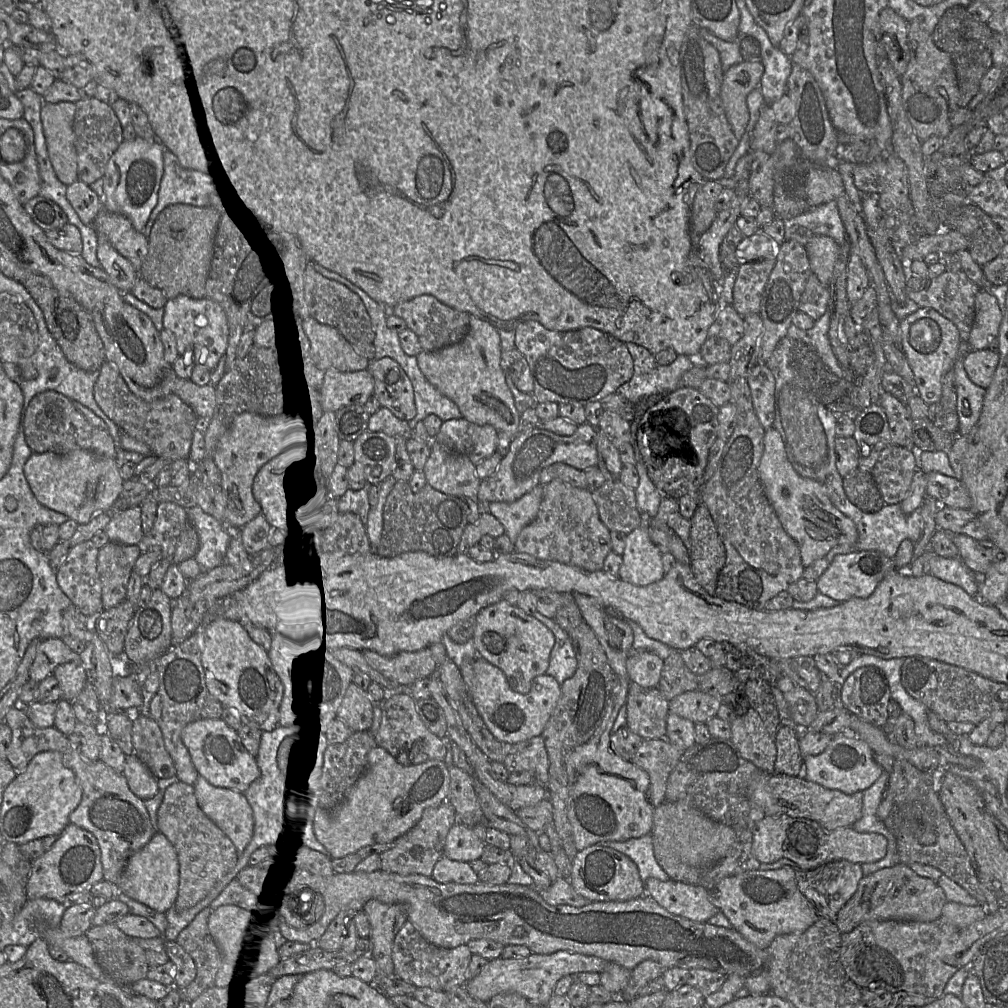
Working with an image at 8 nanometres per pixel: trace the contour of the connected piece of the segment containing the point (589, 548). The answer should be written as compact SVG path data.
M558 479L543 485L538 514L521 530L514 545L519 553L577 566L589 572L602 570L605 558L611 551L610 531L599 518L592 493Z

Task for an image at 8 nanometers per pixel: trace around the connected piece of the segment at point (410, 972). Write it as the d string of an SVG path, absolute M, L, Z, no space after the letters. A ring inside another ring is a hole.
M409 920L402 925L393 942L394 976L417 988L448 992L454 987L465 986L466 971L471 957L467 945L447 949L429 943Z

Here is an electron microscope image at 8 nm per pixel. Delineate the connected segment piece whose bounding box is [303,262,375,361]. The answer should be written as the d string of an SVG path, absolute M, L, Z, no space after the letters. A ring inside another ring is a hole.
M309 262L305 268L303 280L306 304L310 313L320 323L336 328L361 356L370 361L375 360L375 333L370 316L359 295L338 281L321 275Z

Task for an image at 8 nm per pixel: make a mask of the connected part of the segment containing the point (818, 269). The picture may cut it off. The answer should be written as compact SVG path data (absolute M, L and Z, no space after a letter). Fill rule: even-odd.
M815 235L805 248L812 273L823 285L829 286L841 246L829 236Z

